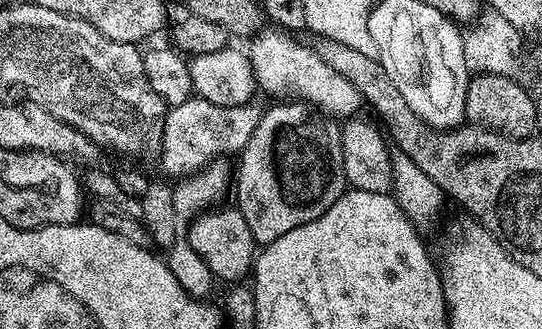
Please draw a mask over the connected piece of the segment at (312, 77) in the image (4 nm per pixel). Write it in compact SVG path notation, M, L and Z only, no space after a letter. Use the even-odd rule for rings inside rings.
M263 28L250 39L249 57L256 87L271 94L283 94L279 96L294 96L339 120L357 113L359 106L364 105L357 88L353 88L353 84L349 84L341 72L333 72L333 68L329 68L329 64L325 64L325 60L321 60L321 56L317 56L308 43L306 46L295 38L298 37L278 28Z

